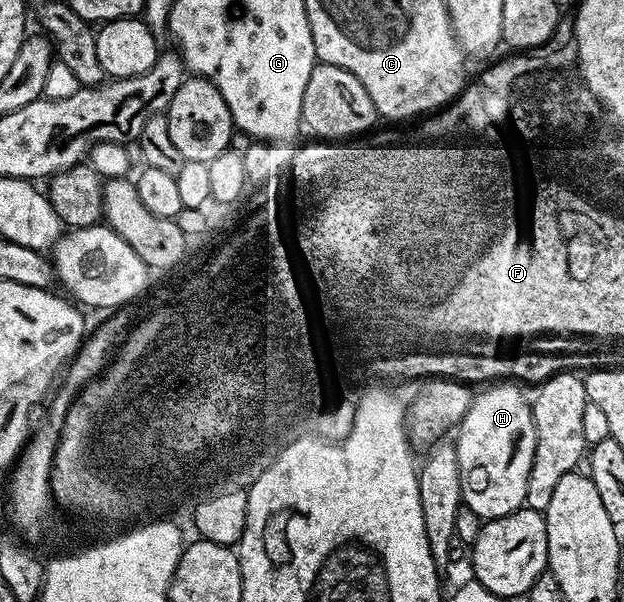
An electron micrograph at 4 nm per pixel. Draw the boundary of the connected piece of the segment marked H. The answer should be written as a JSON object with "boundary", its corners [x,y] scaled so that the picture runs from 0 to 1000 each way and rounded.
{"boundary":[[[795,640],[790,646],[766,654],[764,659],[761,654],[744,691],[734,701],[737,721],[728,726],[744,824],[742,837],[750,839],[753,849],[760,849],[772,862],[809,859],[835,844],[843,829],[843,802],[849,802],[849,776],[856,769],[856,743],[859,741],[853,674],[848,661],[845,658],[840,661],[825,646],[829,641],[821,640]]]}

